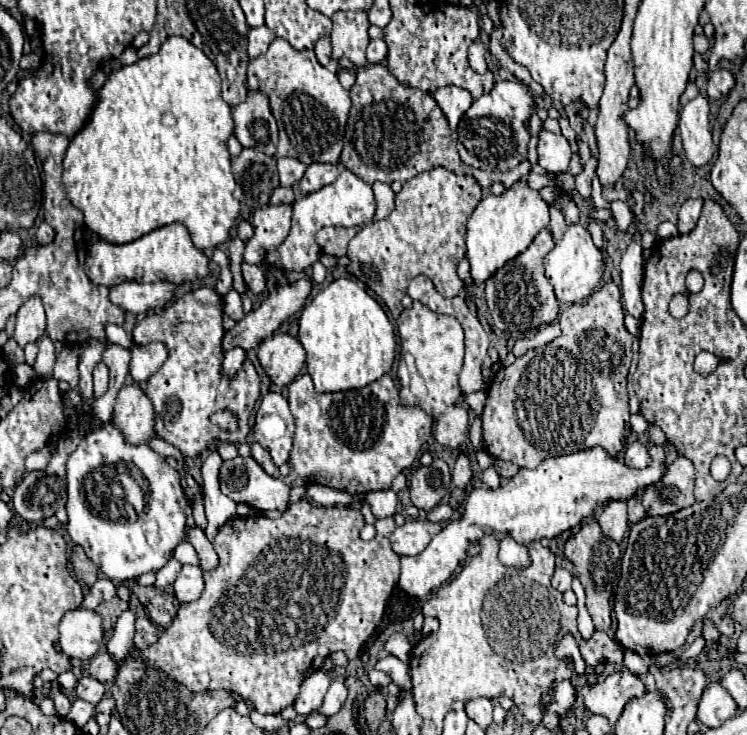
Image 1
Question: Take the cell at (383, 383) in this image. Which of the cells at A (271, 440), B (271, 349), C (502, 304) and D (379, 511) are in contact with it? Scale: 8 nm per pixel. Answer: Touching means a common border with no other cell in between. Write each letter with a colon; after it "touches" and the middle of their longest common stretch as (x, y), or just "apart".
A: touches (294, 425)
B: touches (291, 381)
C: apart
D: touches (376, 490)

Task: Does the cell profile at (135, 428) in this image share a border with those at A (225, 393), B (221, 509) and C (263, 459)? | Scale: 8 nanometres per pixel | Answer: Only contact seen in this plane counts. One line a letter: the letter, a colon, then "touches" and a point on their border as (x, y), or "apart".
A: touches (153, 411)
B: apart
C: apart

